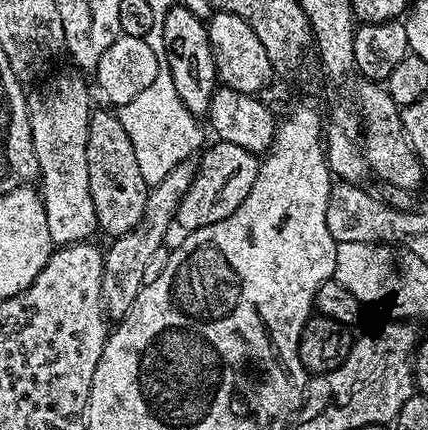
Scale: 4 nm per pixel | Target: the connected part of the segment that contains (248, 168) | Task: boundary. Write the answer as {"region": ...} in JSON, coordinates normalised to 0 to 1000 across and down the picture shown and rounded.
{"region":[[[509,328],[495,330],[495,335],[493,344],[486,340],[472,353],[474,372],[463,372],[451,421],[442,430],[432,458],[423,458],[423,477],[409,498],[409,519],[428,526],[430,540],[458,537],[479,523],[507,523],[507,514],[526,514],[526,505],[542,500],[554,486],[554,477],[563,477],[563,467],[572,467],[572,458],[582,458],[582,440],[591,440],[591,421],[600,421],[607,372],[591,356],[563,347],[563,337],[535,337]]]}

